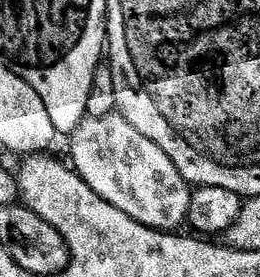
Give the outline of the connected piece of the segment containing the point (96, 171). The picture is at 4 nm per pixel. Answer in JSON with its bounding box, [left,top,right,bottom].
[68,111,191,231]

